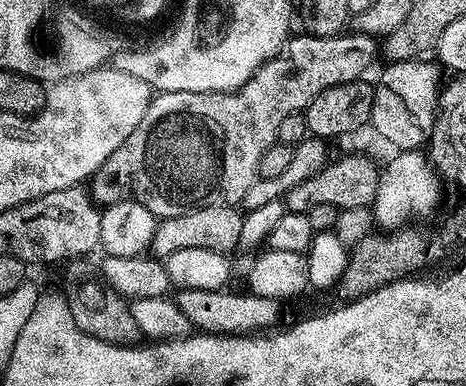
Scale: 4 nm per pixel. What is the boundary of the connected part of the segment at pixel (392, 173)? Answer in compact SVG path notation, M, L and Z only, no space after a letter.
M408 150L393 156L395 158L387 164L386 170L384 166L379 173L378 191L372 203L372 211L374 210L375 220L382 225L379 227L406 228L413 223L410 222L413 218L426 218L437 208L438 201L442 198L442 182L438 179L439 171L425 153Z

